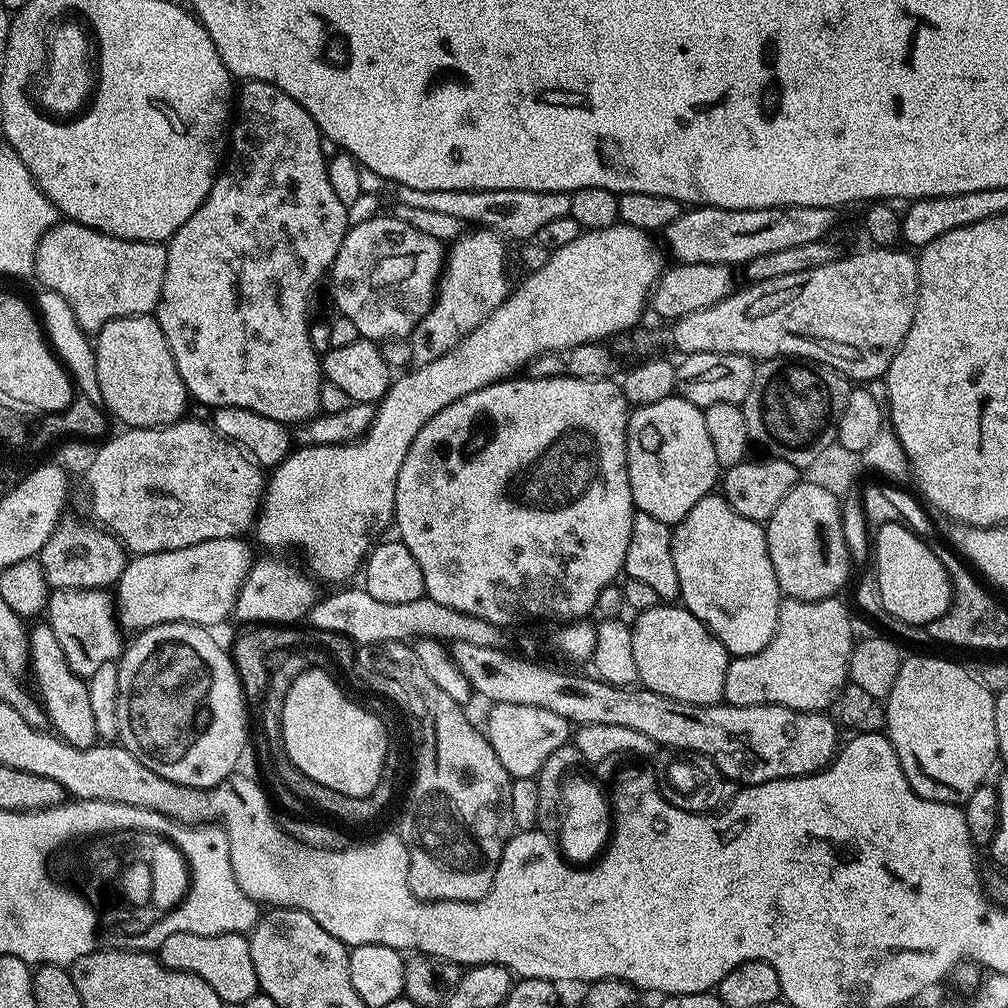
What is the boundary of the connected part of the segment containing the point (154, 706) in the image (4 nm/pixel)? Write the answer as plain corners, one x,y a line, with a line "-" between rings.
170,622
169,624
159,624
153,628
145,628
133,635
132,645
125,647
121,651
118,661
118,730
120,731
118,740
123,748
142,766
154,770
162,778
166,778
175,784
181,784
187,788
199,788
207,790
216,787
222,781
229,779
237,771
236,763
240,760
240,755
244,752
244,744
249,743
248,716
244,713
246,701
244,691
240,688
240,680
236,677
236,665
232,663
231,655
227,651
220,649
220,644
211,636
207,627
198,624
186,624
184,622

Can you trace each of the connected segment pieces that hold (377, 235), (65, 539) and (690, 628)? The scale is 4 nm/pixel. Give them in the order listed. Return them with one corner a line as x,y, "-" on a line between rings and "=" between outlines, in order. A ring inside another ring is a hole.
381,214
370,218
370,222
362,222
361,224
353,224
349,227
347,234
342,238
342,246
338,250
338,254
334,258
332,267
330,269
330,277
332,276
332,300
336,303
336,308
357,328
359,335
365,340
375,340
377,342
384,342
387,336
404,336
404,338
411,337
412,332
418,326
418,322
422,322
422,318
432,308
432,301
435,300
440,283
440,274
444,271
444,257
446,255
446,248
441,241
434,237
423,233
422,230
415,229
414,226
408,225
404,221
393,214
=
64,518
53,528
42,546
39,562
48,579
49,589
103,588
111,589
124,573
130,556
111,532
95,523
=
661,602
655,608
639,613
635,617
636,621
631,621
632,630
632,653
634,654
634,666
638,666
638,681
643,687
648,688
652,692
662,694
666,698
674,698
678,702
686,702
687,704
719,704
724,699
724,683
726,682
726,670
730,653
724,649
722,642
712,631
704,625
698,618
694,618
694,614
690,614
688,609
683,606
677,606
672,602

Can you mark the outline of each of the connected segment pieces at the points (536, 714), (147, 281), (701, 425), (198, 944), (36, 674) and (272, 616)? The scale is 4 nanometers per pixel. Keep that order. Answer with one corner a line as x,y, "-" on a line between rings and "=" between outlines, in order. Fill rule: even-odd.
510,702
492,704
488,712
488,725
482,731
488,737
498,762
506,766
512,777
518,780
531,780
542,770
542,762
558,750
558,746
569,743
570,725
566,718
558,718
542,706
514,706
=
58,222
38,242
34,276
44,283
43,287
47,291
56,292
68,300
69,306
74,310
74,318
84,333
95,334
111,320
155,313
162,294
162,282
166,278
167,261
168,250
163,243
119,240
81,224
=
675,394
662,398
662,402
635,409
628,417
628,477
632,503
639,511
669,526
675,526
679,520
686,518
686,514
690,514
690,510
694,510
694,506
698,506
698,502
718,484
714,445
710,443
702,409
=
179,932
170,934
170,938
162,942
158,959
167,968
174,968
177,972
189,972
202,978
202,982
206,982
206,986
210,986
210,990
218,994
225,1006
243,1006
251,996
256,995
260,986
248,942
249,937
239,932
213,936
=
36,622
28,633
28,658
30,676
36,679
36,692
40,695
40,704
48,715
51,731
60,739
75,748
91,748
98,737
94,726
94,714
90,707
88,682
85,677
78,676
70,670
66,662
66,654
62,654
62,646
58,646
58,638
54,638
54,630
47,622
=
257,559
242,582
242,590
238,590
236,595
235,619
240,619
244,626
292,626
295,625
295,620
303,621
318,599
317,581
304,576
284,562

